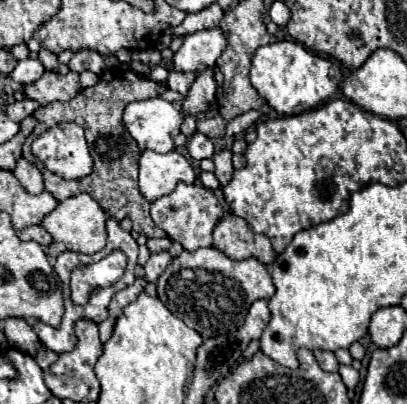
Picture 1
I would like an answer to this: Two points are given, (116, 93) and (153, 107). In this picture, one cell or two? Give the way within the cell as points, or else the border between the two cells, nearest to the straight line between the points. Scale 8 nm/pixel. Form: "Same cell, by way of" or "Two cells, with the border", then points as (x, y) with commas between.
Two cells, with the border (141, 151), (138, 148), (138, 143), (126, 130), (122, 122), (122, 116), (130, 102), (159, 97)

